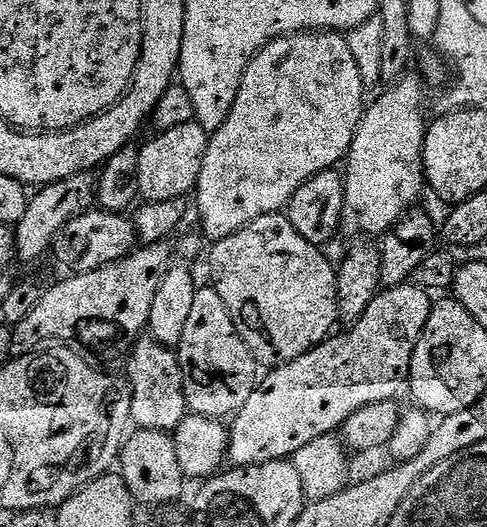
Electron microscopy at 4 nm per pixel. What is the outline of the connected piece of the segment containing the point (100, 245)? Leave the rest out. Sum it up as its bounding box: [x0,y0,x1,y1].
[50,210,138,273]

